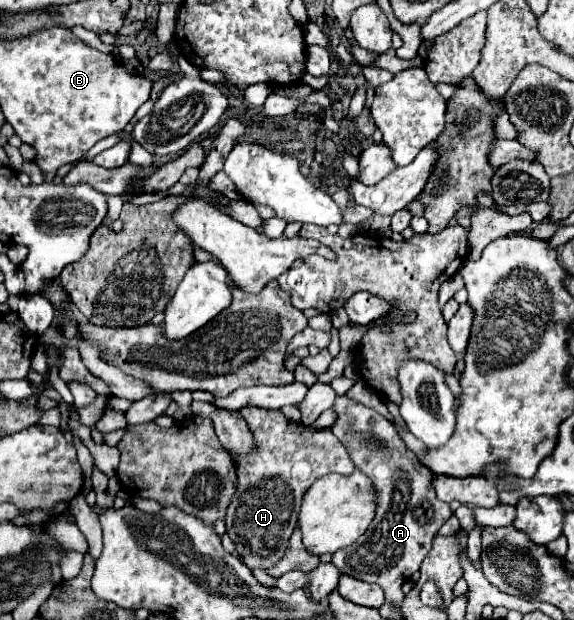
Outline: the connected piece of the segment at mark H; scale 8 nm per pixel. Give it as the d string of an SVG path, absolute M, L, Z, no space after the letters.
M246 405L240 413L254 433L256 453L234 459L238 489L226 513L226 533L234 541L236 553L240 553L246 567L272 569L288 549L304 493L318 477L328 473L350 475L354 465L330 429L310 429L302 423L292 423L276 409Z

